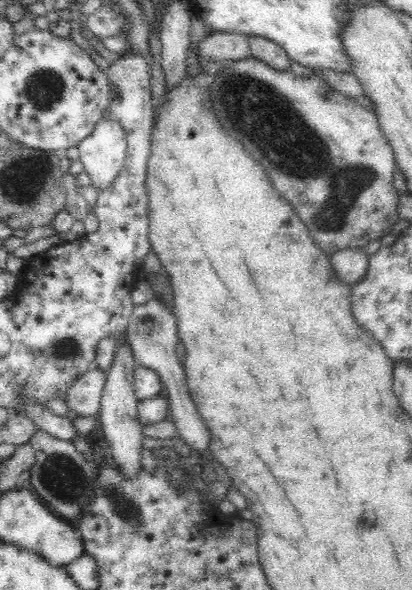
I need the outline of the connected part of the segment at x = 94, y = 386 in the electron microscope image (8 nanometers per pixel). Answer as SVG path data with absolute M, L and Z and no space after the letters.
M99 367L89 369L74 379L65 400L72 415L96 416L99 413L106 372Z

